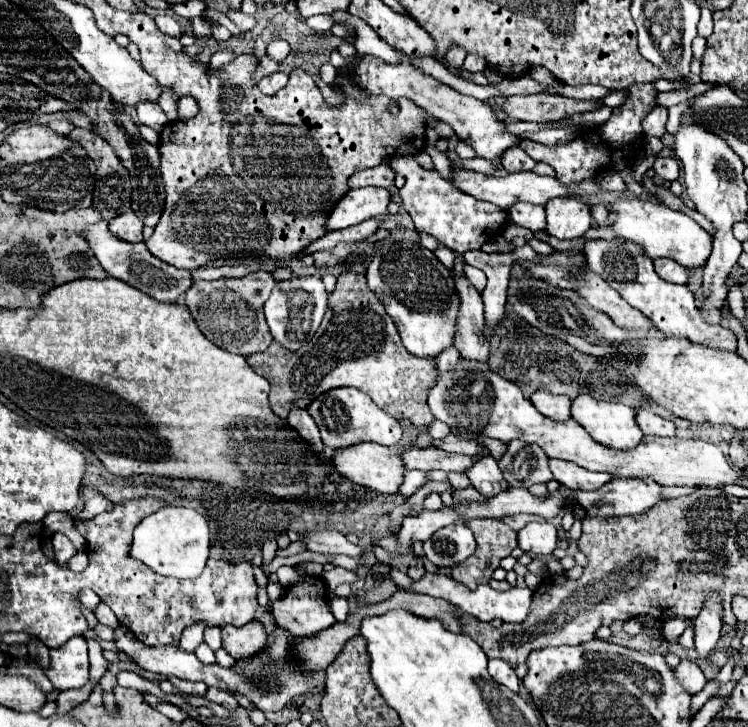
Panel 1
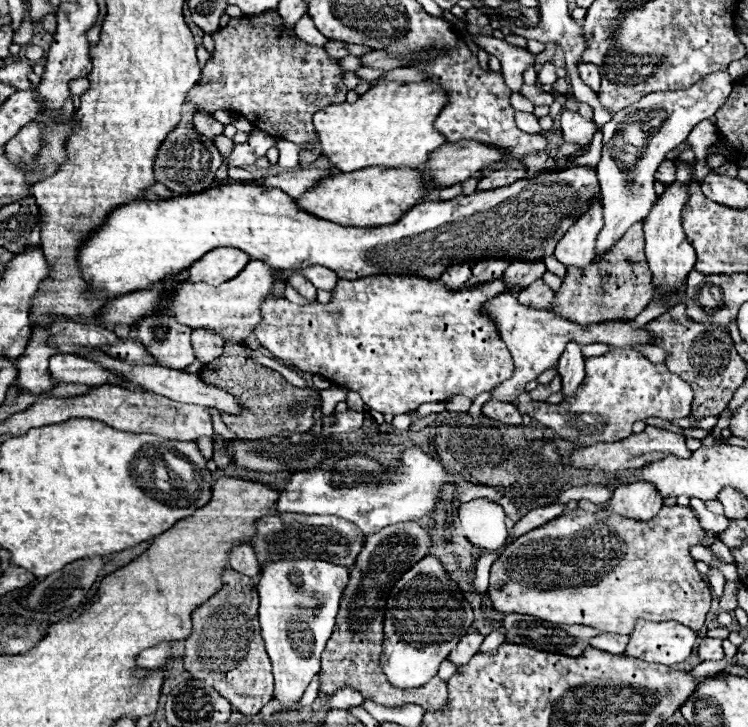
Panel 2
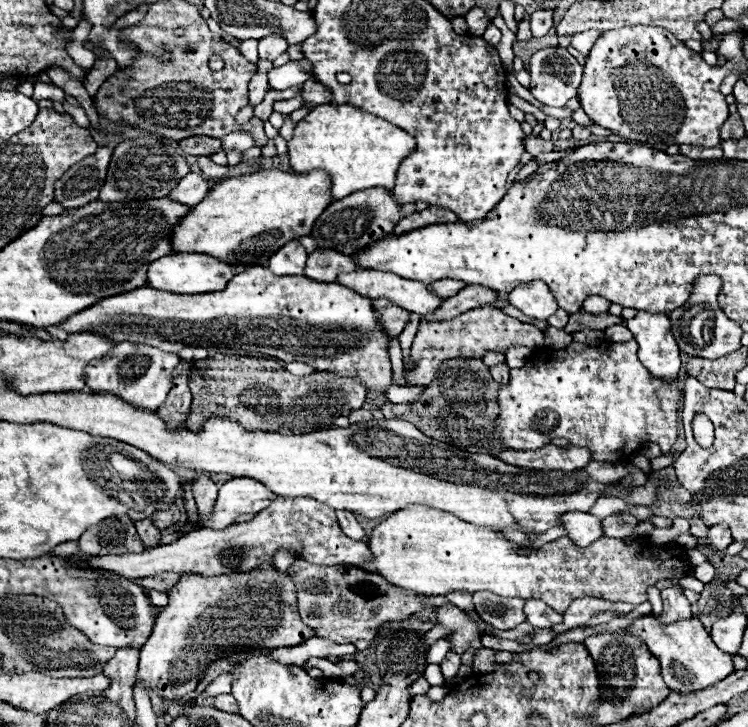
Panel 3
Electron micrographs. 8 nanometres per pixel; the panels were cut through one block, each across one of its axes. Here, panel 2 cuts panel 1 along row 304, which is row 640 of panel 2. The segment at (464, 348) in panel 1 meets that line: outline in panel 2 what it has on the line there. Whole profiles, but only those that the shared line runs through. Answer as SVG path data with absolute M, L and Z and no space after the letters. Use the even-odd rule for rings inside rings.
M470 632L470 634L462 636L462 640L458 642L458 646L450 652L448 660L450 660L450 662L454 662L454 664L458 664L458 666L466 664L474 654L478 654L478 652L480 652L482 640L484 640L484 636L482 636L480 632Z

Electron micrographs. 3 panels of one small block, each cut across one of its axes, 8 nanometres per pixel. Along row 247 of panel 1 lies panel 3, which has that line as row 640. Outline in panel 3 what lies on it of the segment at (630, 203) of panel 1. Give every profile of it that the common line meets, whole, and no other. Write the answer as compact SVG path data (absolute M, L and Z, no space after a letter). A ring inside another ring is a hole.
M646 614L632 620L632 624L626 628L626 634L638 636L648 650L660 660L664 668L664 682L674 692L694 692L702 690L706 686L716 684L718 680L732 674L732 656L724 654L710 638L710 634L704 630L702 622L692 616L688 620L678 620L674 624L662 624L658 614Z

